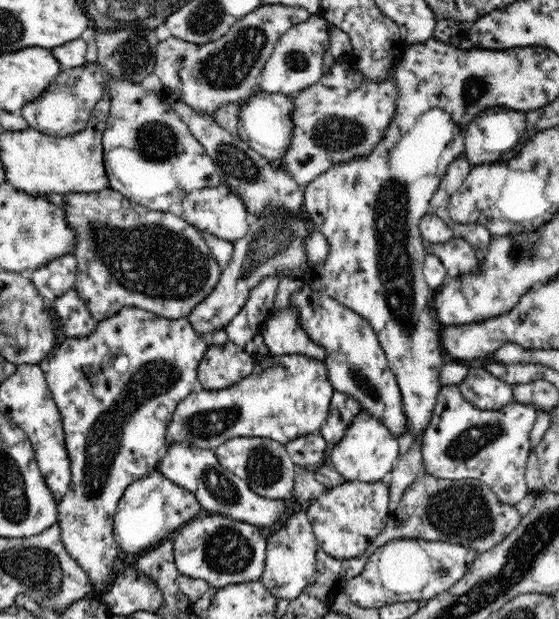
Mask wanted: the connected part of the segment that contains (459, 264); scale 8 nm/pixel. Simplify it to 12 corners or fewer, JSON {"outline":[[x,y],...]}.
{"outline":[[459,237],[425,243],[426,255],[442,261],[448,277],[478,268],[479,258]]}

